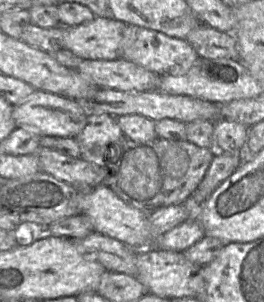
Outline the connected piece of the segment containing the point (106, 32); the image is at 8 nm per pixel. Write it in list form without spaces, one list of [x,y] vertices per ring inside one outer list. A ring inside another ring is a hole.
[[[95,17],[90,22],[66,27],[64,49],[83,60],[115,60],[120,58],[126,27],[126,23],[112,17]]]

